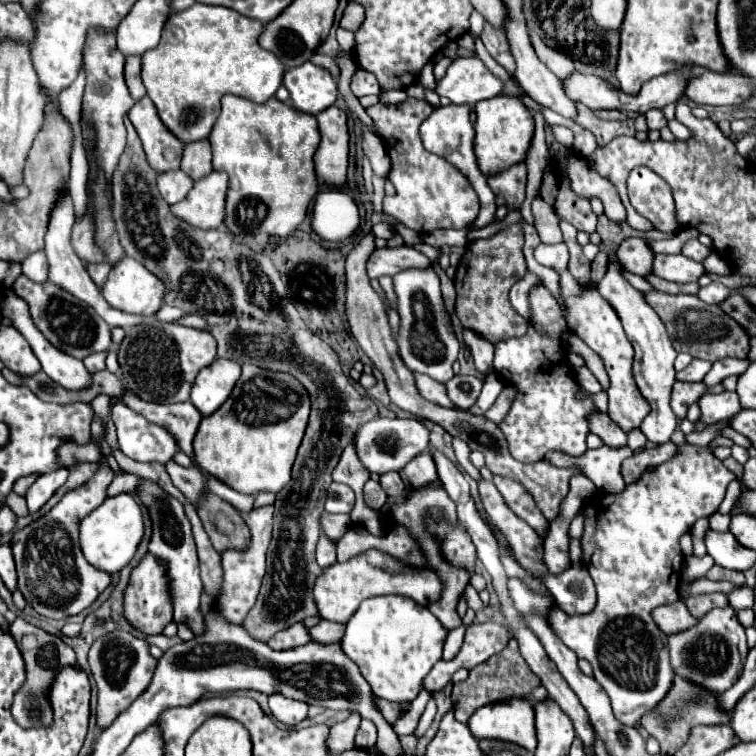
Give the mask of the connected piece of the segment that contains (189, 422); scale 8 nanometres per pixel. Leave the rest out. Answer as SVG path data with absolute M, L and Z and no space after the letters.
M125 385L125 399L121 399L121 401L123 401L127 407L131 407L133 411L137 411L139 415L143 415L147 421L169 429L169 433L175 435L179 449L185 451L189 457L193 457L191 441L193 441L195 431L197 431L197 427L199 427L201 413L193 407L191 401L175 403L175 405L147 403L147 401L137 399L137 395L133 395L133 393L127 389L127 385Z

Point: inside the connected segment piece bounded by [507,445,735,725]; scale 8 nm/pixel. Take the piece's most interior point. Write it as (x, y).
(630, 545)

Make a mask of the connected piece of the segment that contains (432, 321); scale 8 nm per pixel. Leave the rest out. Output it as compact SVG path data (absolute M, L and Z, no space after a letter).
M433 267L405 269L393 277L395 293L399 297L401 333L397 337L399 353L405 365L415 373L425 373L439 383L447 383L453 377L453 363L459 355L459 341L451 327L451 317L443 307L439 275Z

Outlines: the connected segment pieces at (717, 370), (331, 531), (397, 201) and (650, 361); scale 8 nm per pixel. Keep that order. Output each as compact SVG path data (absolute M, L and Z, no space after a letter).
M719 359L717 363L713 363L713 369L709 371L709 375L705 375L705 383L711 387L711 385L717 385L721 383L725 377L729 375L743 375L745 369L749 367L749 359Z
M325 513L325 535L331 537L333 541L339 541L349 525L351 525L351 515Z
M411 97L397 105L375 103L367 107L367 115L373 119L377 135L387 143L391 159L389 181L397 189L395 197L385 197L383 211L417 233L429 233L435 229L467 229L473 225L481 209L479 197L469 179L465 179L465 175L445 159L427 153L421 145L417 127L433 109L435 107L429 101Z
M611 251L607 253L607 273L605 277L599 281L599 293L613 305L613 309L617 311L625 335L631 341L633 349L635 349L635 363L633 363L633 375L637 381L639 391L643 393L643 397L649 401L651 405L651 413L643 419L641 423L641 431L643 435L651 441L651 443L667 443L671 433L677 427L677 417L673 415L671 407L669 407L669 393L671 387L675 383L675 369L673 369L673 361L677 357L677 351L673 351L673 345L669 343L669 335L665 331L665 325L661 323L661 319L657 317L657 313L653 311L653 307L649 307L649 303L645 303L645 297L641 291L637 291L623 275L623 267L621 261L617 259L617 253Z

